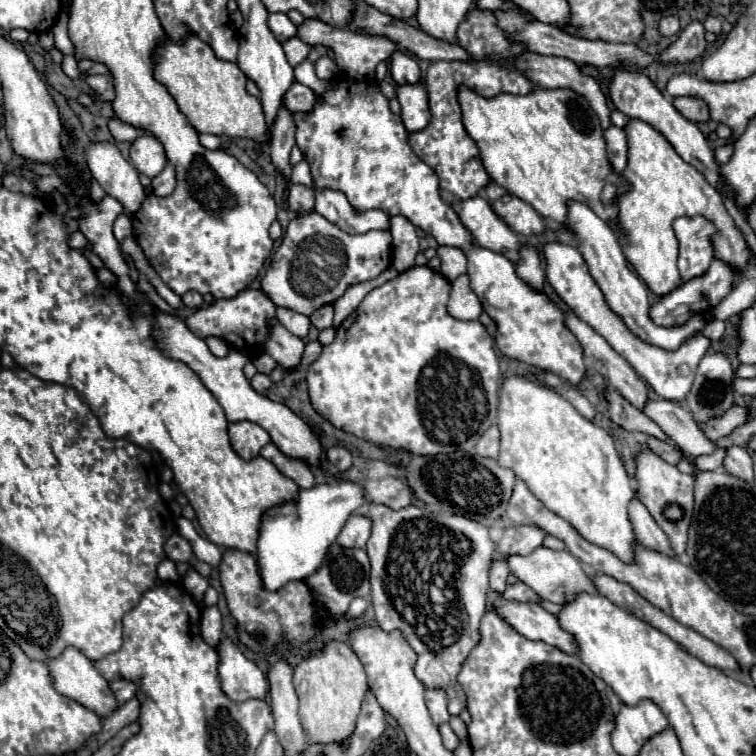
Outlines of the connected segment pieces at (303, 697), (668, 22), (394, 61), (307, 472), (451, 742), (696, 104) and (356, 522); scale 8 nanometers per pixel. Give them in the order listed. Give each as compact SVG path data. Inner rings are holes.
M331 641L319 655L309 655L303 659L295 667L293 685L299 697L299 719L309 743L345 743L345 739L353 735L361 701L369 687L363 663L349 645Z
M669 15L669 17L661 19L661 23L659 23L659 33L661 33L663 37L677 35L679 29L681 29L681 27L679 27L679 19L677 19L675 15Z
M393 51L393 55L387 59L389 63L389 71L391 77L395 79L397 85L401 83L419 83L421 75L419 75L419 65L413 61L413 57L409 57L403 51Z
M267 443L267 445L261 449L261 455L263 455L265 459L269 459L283 475L291 477L301 489L309 489L309 487L315 485L315 477L313 477L309 465L303 463L303 461L299 461L299 459L291 459L291 457L287 457L287 455L283 455L273 443Z
M443 723L443 725L439 725L439 731L441 731L441 737L443 737L443 745L445 745L445 749L449 749L449 751L455 751L457 747L459 747L459 739L457 739L457 735L451 731L451 727L447 725L447 723Z
M675 97L673 105L677 107L677 111L685 119L689 119L693 123L709 121L709 109L707 109L705 101L701 101L701 99L695 99L695 97Z
M353 513L347 519L345 527L341 529L337 543L345 549L365 549L369 533L371 533L371 521L365 515Z

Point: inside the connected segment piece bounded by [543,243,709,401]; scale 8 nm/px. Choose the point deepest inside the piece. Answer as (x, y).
(670, 373)

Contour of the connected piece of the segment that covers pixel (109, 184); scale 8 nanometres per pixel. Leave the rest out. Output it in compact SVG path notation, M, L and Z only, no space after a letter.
M91 143L85 151L85 161L91 177L103 187L103 191L115 197L127 215L141 209L147 193L139 183L137 169L123 159L119 149L109 143Z

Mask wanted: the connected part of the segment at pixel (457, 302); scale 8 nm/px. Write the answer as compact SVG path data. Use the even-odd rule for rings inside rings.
M461 275L453 281L453 289L449 295L449 303L447 303L447 311L451 317L461 319L461 321L469 321L469 319L479 319L481 315L481 301L477 299L477 295L471 291L469 287L469 277Z

